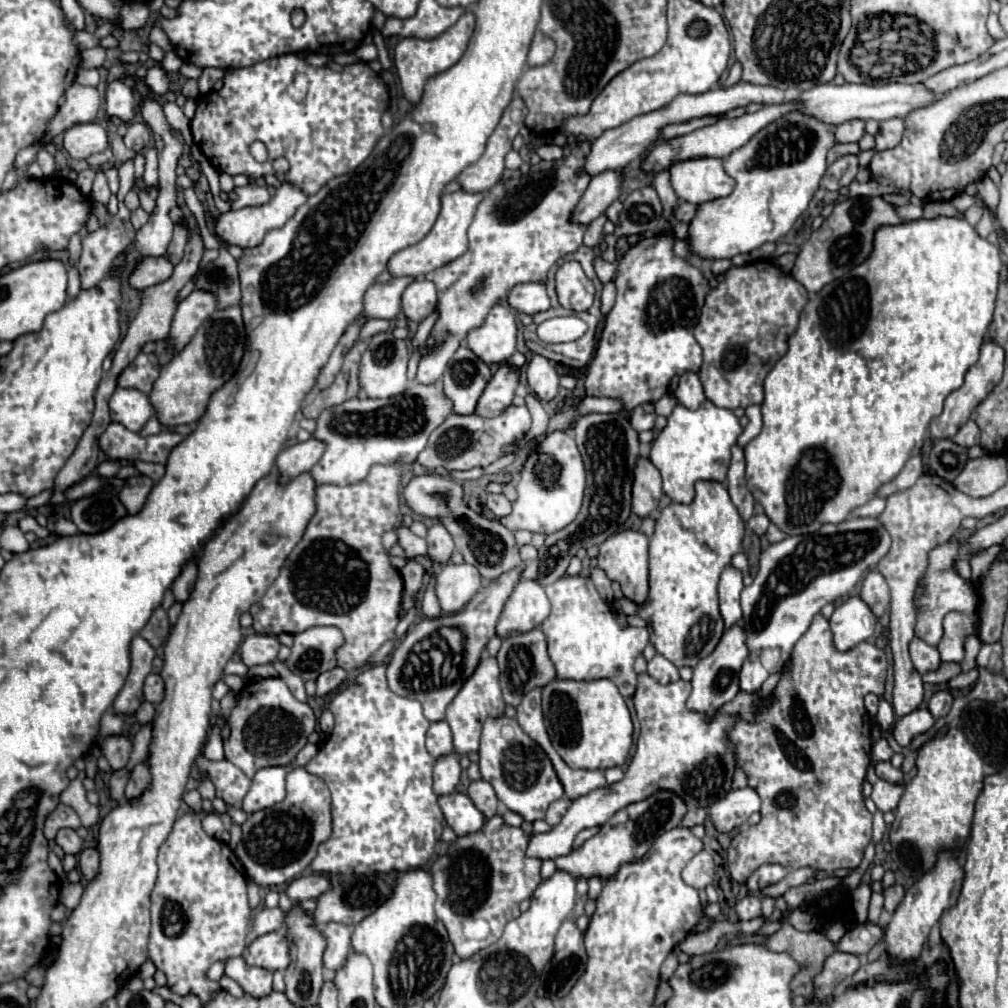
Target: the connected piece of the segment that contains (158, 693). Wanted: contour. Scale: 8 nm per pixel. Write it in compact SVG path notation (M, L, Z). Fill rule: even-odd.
M150 674L144 682L144 698L152 704L158 704L162 696L164 696L164 684L162 684L160 674Z

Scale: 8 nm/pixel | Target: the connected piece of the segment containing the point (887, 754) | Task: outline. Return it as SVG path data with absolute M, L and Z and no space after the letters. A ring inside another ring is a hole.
M880 740L878 744L874 744L874 748L872 748L872 762L876 764L878 760L890 760L892 758L892 748L888 746L888 742L886 740Z

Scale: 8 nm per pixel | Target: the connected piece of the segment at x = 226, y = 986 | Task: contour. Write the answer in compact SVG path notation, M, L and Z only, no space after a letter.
M222 976L220 978L220 986L222 986L222 990L226 990L228 994L232 994L232 996L242 996L244 994L244 990L240 988L240 984L238 982L234 982L232 978L228 978L228 976Z

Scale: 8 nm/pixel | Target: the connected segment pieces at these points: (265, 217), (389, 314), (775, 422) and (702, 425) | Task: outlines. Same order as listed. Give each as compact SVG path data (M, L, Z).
M282 182L280 188L276 188L276 194L262 206L252 206L252 208L240 208L240 210L230 210L226 214L222 214L216 222L216 234L228 242L228 244L236 244L240 248L250 248L254 244L262 242L262 236L274 228L280 228L282 224L286 224L296 210L308 200L308 196L294 186L292 182Z
M400 276L392 278L384 284L374 284L368 288L364 296L364 314L370 318L388 318L392 320L400 312L400 298L408 284L412 284L416 278L412 276Z
M936 216L936 218L920 218L894 226L882 226L874 234L872 254L852 268L842 278L826 284L812 300L808 300L806 308L800 314L800 322L796 332L788 338L788 352L774 364L764 380L766 398L762 402L764 428L762 432L746 446L746 482L756 502L764 506L766 516L778 524L788 536L798 534L814 534L822 524L838 524L846 520L852 508L866 504L874 498L878 486L890 482L904 464L916 456L926 440L926 430L932 418L942 412L944 400L950 392L958 390L964 384L964 376L970 366L978 362L980 346L984 342L986 328L994 314L994 302L998 292L998 280L1002 270L1002 252L996 244L982 238L976 228L966 218L954 216Z
M704 400L698 410L686 410L678 404L668 416L666 428L652 442L650 452L650 460L662 474L664 494L668 494L674 502L690 504L696 496L696 482L724 482L730 462L730 450L742 430L744 428L740 426L740 420L732 410L718 408L708 400Z

